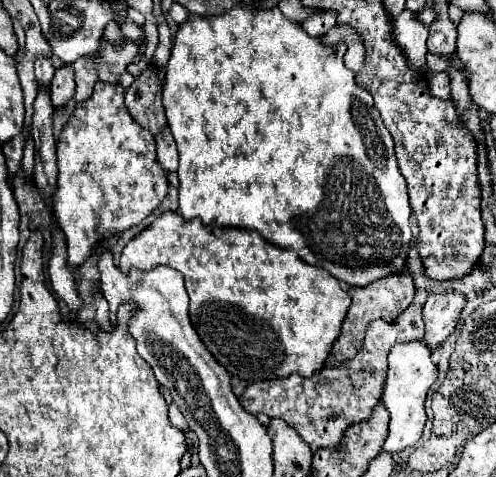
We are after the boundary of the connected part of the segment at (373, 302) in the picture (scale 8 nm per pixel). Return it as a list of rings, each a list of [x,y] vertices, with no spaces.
[[[401,272],[401,274],[395,274],[391,278],[383,278],[383,280],[371,282],[369,286],[363,286],[363,288],[351,288],[349,296],[351,296],[351,308],[349,308],[349,312],[345,316],[341,334],[335,340],[331,358],[327,360],[327,366],[337,366],[337,364],[353,358],[359,352],[359,348],[363,346],[365,330],[367,330],[371,320],[375,320],[375,318],[383,318],[383,320],[397,318],[411,304],[413,296],[415,296],[415,286],[413,286],[411,276],[407,272]]]

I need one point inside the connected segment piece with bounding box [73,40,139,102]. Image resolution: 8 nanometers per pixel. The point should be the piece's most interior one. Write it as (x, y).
(115, 60)

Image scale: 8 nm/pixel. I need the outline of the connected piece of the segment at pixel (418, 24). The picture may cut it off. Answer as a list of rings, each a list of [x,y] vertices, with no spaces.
[[[405,8],[395,18],[393,32],[395,32],[397,46],[403,48],[405,58],[409,60],[411,68],[425,70],[425,54],[427,54],[425,42],[427,42],[427,36],[429,36],[429,28],[417,18],[415,12]]]

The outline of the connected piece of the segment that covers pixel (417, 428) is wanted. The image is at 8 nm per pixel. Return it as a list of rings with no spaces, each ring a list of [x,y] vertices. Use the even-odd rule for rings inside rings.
[[[423,340],[409,342],[409,344],[395,344],[391,348],[387,382],[381,396],[381,402],[389,412],[389,434],[383,444],[383,452],[387,454],[401,452],[413,446],[421,438],[423,426],[427,422],[423,404],[435,380],[437,380],[437,366],[431,362],[431,350],[427,350],[427,344]]]

